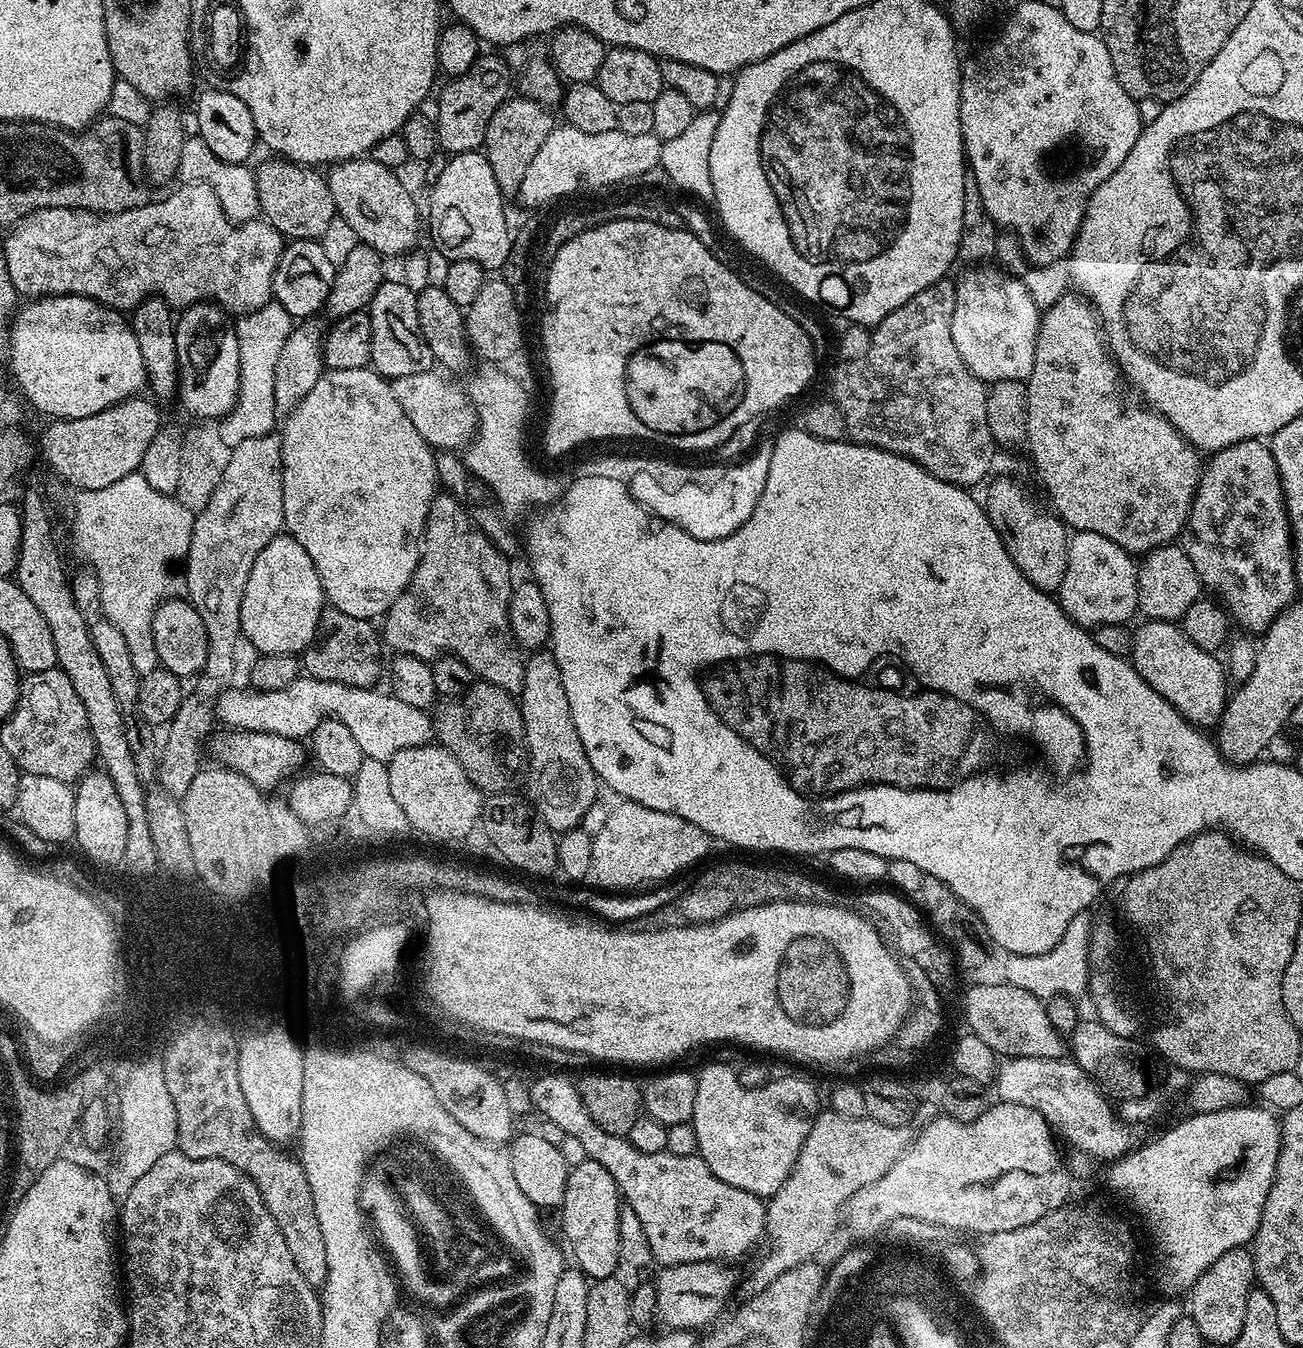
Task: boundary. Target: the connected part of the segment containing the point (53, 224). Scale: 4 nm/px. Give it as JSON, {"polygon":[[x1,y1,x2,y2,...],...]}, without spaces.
{"polygon":[[184,182,179,185,177,192,169,194,165,200,149,202,140,208,131,208,125,212,113,212,105,214,102,212,87,212,81,208,40,208,37,212,31,212,29,216,23,216,18,223,11,225,9,234,2,240,2,246,6,250,6,266,10,270,10,282,14,282,17,293,24,298,36,298,42,296,88,296,104,304,107,308,117,310,131,310,149,298,164,300,173,309,183,310,191,307,192,304,199,304,200,301,209,301,219,305,228,314,243,314,258,310,263,304,273,299,272,279,274,270,280,261,280,255,285,250,286,240,281,236,280,231,270,226,263,218,245,220,243,223,233,222,222,210,222,202,218,202,218,194,209,184,203,182]]}

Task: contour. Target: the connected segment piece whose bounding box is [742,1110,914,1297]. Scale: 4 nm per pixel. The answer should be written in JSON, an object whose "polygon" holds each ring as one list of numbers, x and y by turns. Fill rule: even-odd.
{"polygon":[[831,1110,821,1111,810,1126,810,1134,806,1134,806,1142,802,1142,802,1150,796,1159,796,1165,790,1170,786,1182,767,1201,764,1214,764,1236,768,1245,760,1252,760,1257,752,1264,748,1272,748,1281,743,1281,742,1292,745,1297,756,1296,774,1278,786,1274,786,1270,794,1270,794,1266,809,1263,827,1246,836,1232,836,1211,847,1205,848,1199,862,1186,870,1186,894,1166,894,1162,908,1148,914,1139,911,1127,882,1126,882,1122,874,1122,864,1116,846,1118]]}

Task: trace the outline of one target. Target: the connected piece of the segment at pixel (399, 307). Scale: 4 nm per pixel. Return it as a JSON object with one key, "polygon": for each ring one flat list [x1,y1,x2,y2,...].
{"polygon":[[391,278,385,279,366,309,372,327,371,367,385,378,417,374,418,371,431,369,434,364,432,351,430,346,426,346,426,338,418,322,416,292,408,289,407,283,404,284]]}

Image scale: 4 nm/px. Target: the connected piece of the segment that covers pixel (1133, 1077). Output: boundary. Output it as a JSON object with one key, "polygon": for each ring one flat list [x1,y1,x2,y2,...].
{"polygon":[[1081,1018,1070,1035,1070,1056,1076,1061,1096,1087,1112,1102,1123,1102,1143,1097,1144,1068,1140,1065,1140,1052,1127,1036,1114,1034,1104,1023,1095,1018]]}

